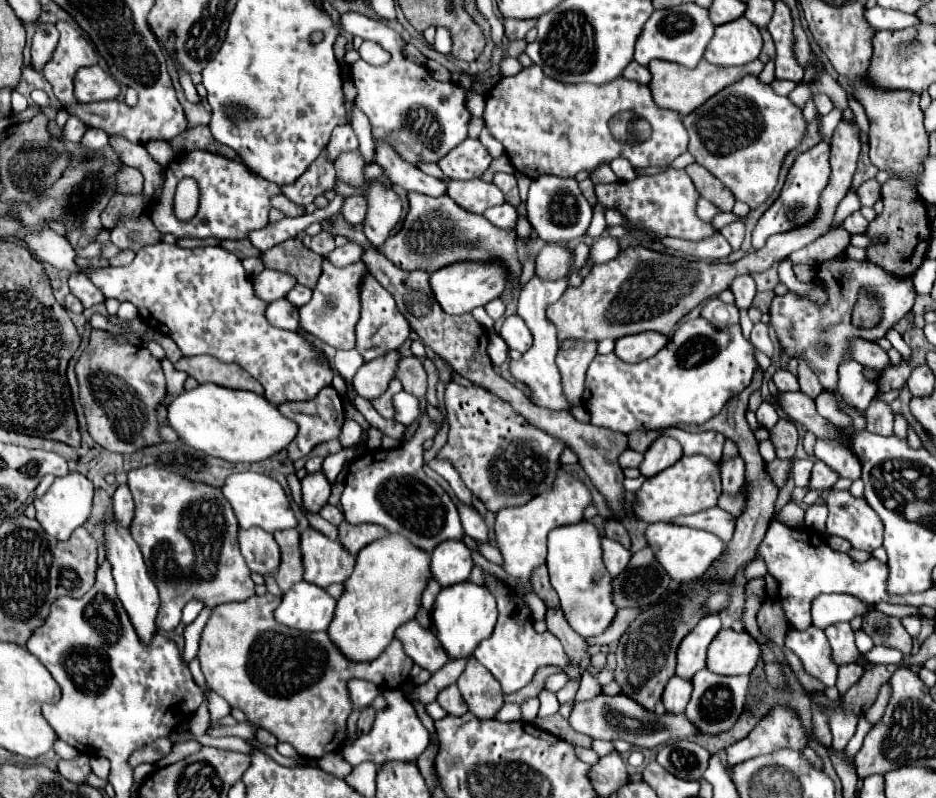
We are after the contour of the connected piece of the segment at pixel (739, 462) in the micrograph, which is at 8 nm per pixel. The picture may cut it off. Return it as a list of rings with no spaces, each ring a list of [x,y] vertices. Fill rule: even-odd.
[[[735,457],[731,461],[723,461],[721,463],[721,487],[723,487],[723,493],[737,495],[737,493],[741,493],[743,485],[745,485],[743,459]]]

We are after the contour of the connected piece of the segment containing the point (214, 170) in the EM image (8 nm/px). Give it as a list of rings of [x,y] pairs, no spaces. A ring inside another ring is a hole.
[[[189,151],[181,157],[175,157],[167,167],[165,167],[165,185],[163,185],[163,195],[175,195],[175,187],[181,179],[191,177],[199,185],[199,211],[197,215],[181,223],[177,221],[171,213],[165,213],[161,209],[161,199],[159,205],[151,207],[151,219],[155,227],[161,231],[169,231],[175,237],[215,237],[215,239],[247,239],[251,231],[263,229],[269,221],[269,211],[271,211],[271,197],[281,195],[281,187],[273,185],[257,175],[253,175],[241,161],[233,161],[221,155],[205,153],[205,151]]]

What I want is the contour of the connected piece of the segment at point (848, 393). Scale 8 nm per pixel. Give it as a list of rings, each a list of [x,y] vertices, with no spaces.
[[[851,359],[841,361],[839,365],[839,385],[837,391],[841,399],[851,405],[857,413],[865,413],[871,399],[877,393],[877,383],[871,383],[863,375],[863,365]]]

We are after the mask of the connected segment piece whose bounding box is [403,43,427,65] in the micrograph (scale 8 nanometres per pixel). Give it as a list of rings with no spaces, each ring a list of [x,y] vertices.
[[[411,43],[406,44],[403,48],[404,55],[417,64],[425,65],[427,58]]]

